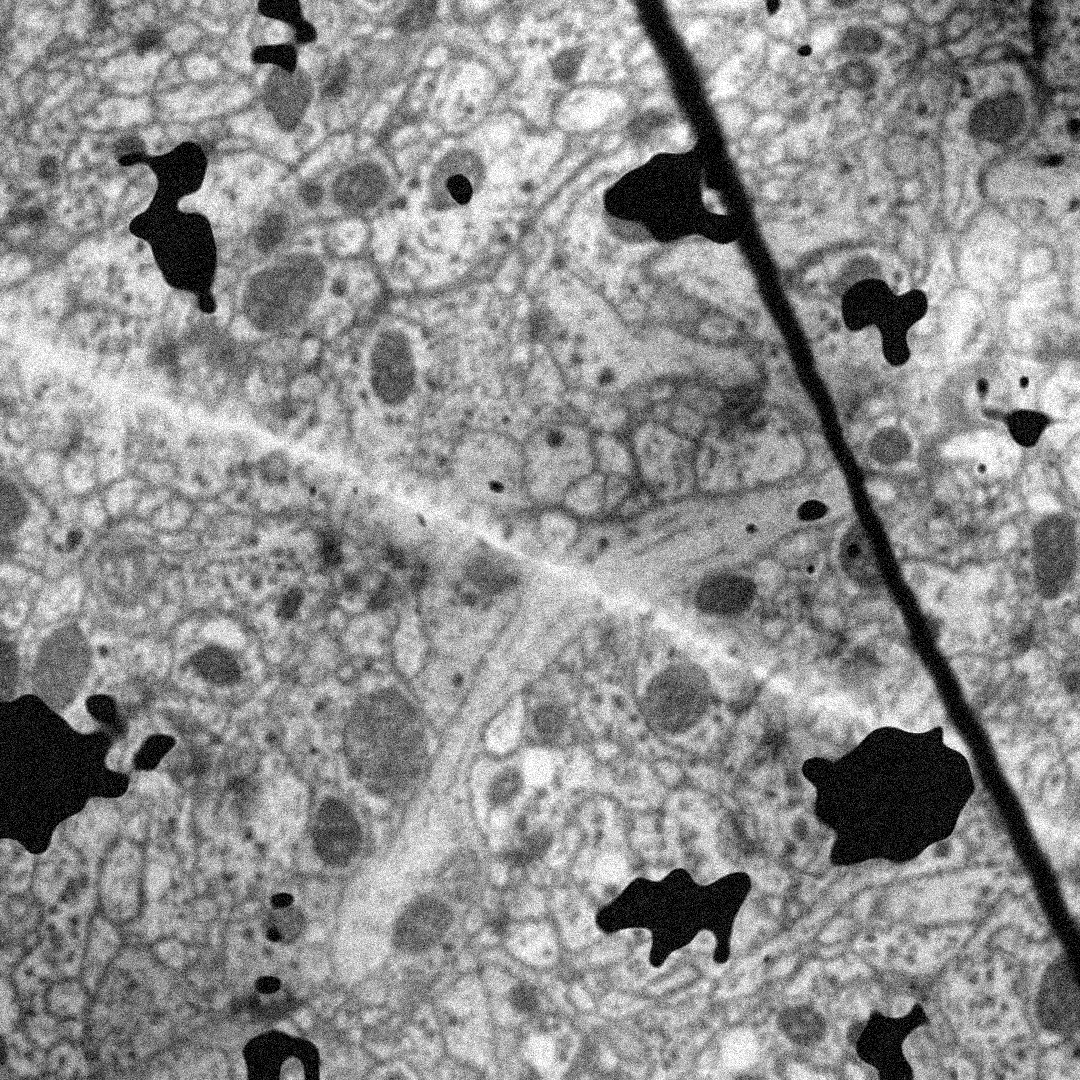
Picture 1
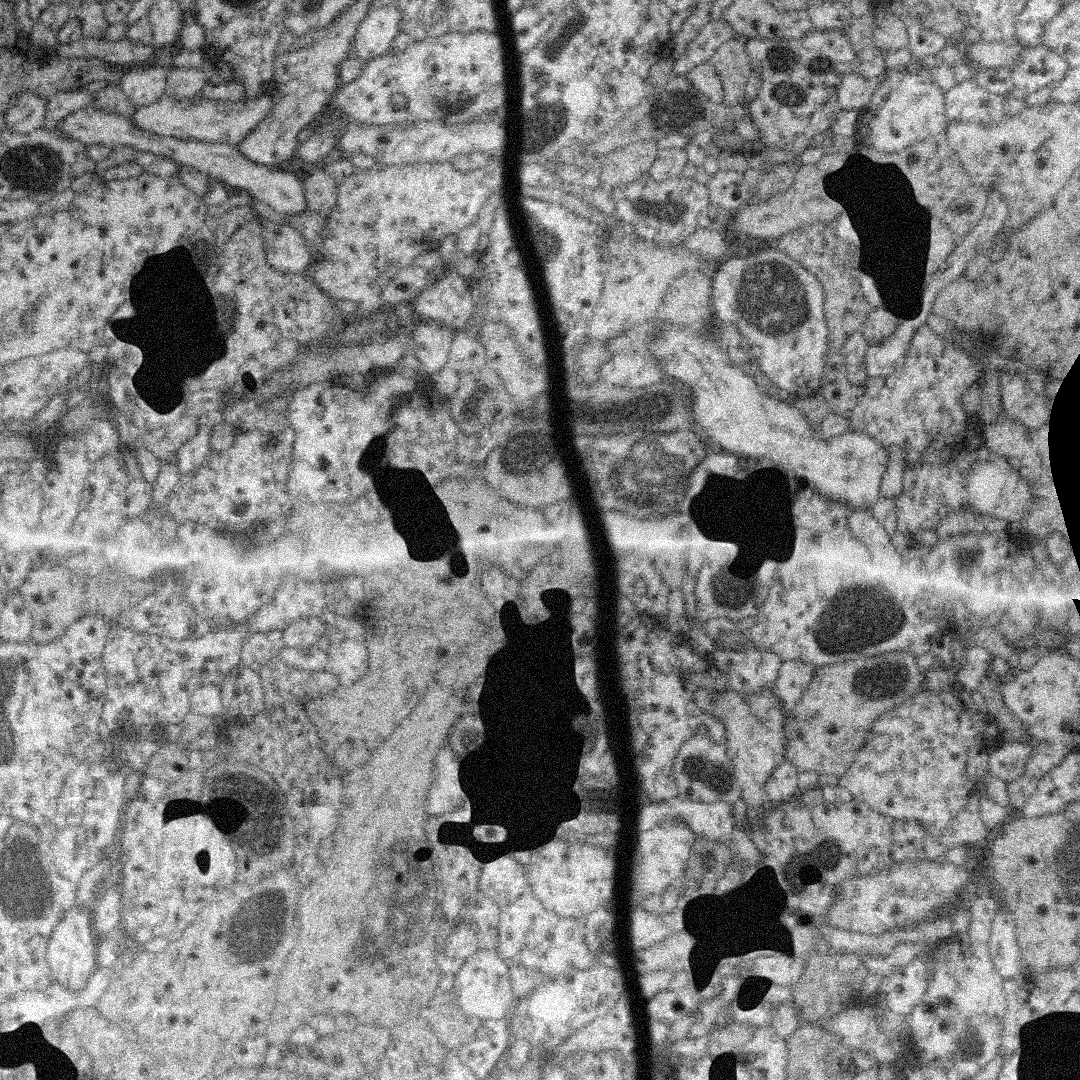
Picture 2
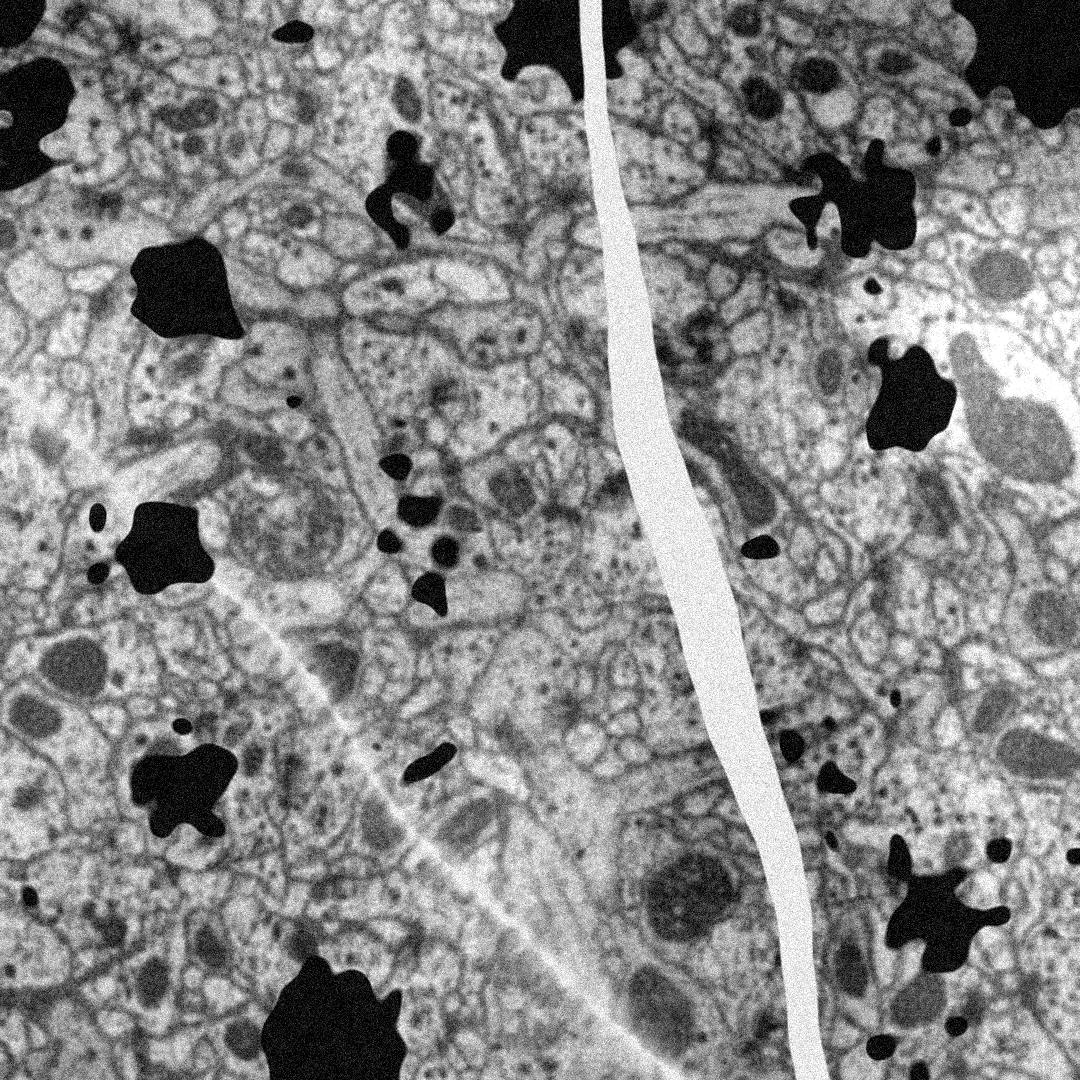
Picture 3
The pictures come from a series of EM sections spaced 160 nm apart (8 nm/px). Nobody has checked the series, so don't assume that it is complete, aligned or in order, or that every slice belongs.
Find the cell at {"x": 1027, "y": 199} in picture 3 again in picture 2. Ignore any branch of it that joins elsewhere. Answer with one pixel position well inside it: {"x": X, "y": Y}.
{"x": 25, "y": 114}

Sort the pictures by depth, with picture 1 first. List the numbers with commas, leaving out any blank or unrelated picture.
1, 2, 3

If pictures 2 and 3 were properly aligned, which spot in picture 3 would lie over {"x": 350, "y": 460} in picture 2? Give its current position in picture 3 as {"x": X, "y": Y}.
{"x": 625, "y": 551}

